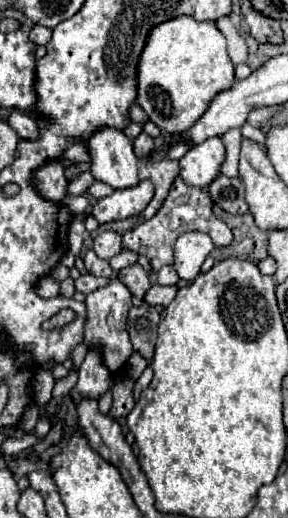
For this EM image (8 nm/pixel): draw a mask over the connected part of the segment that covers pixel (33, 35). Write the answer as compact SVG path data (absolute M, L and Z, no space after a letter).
M32 26L32 30L30 30L30 40L34 42L34 44L46 44L50 38L52 38L52 30L50 28L46 28L46 26Z

